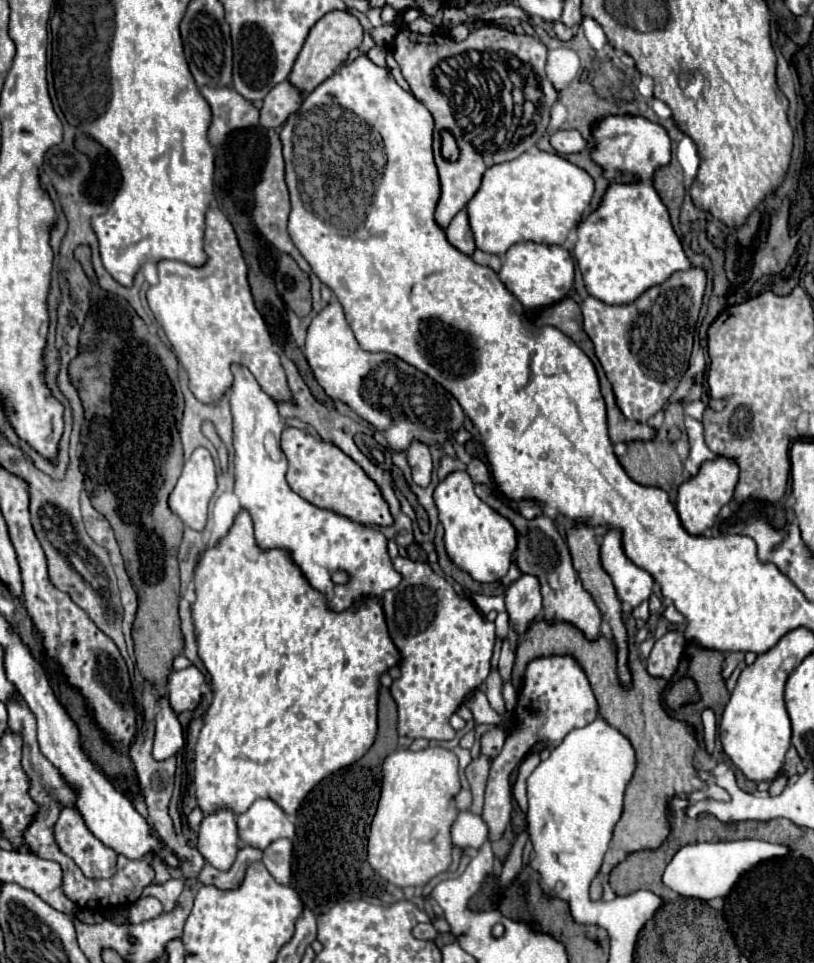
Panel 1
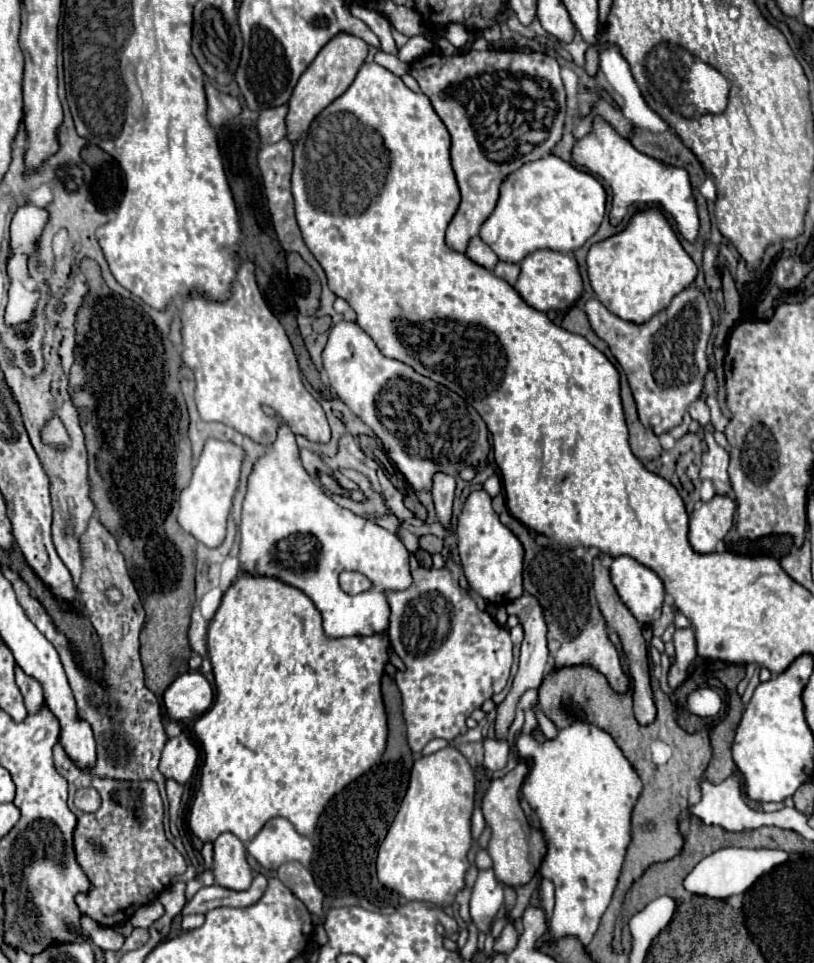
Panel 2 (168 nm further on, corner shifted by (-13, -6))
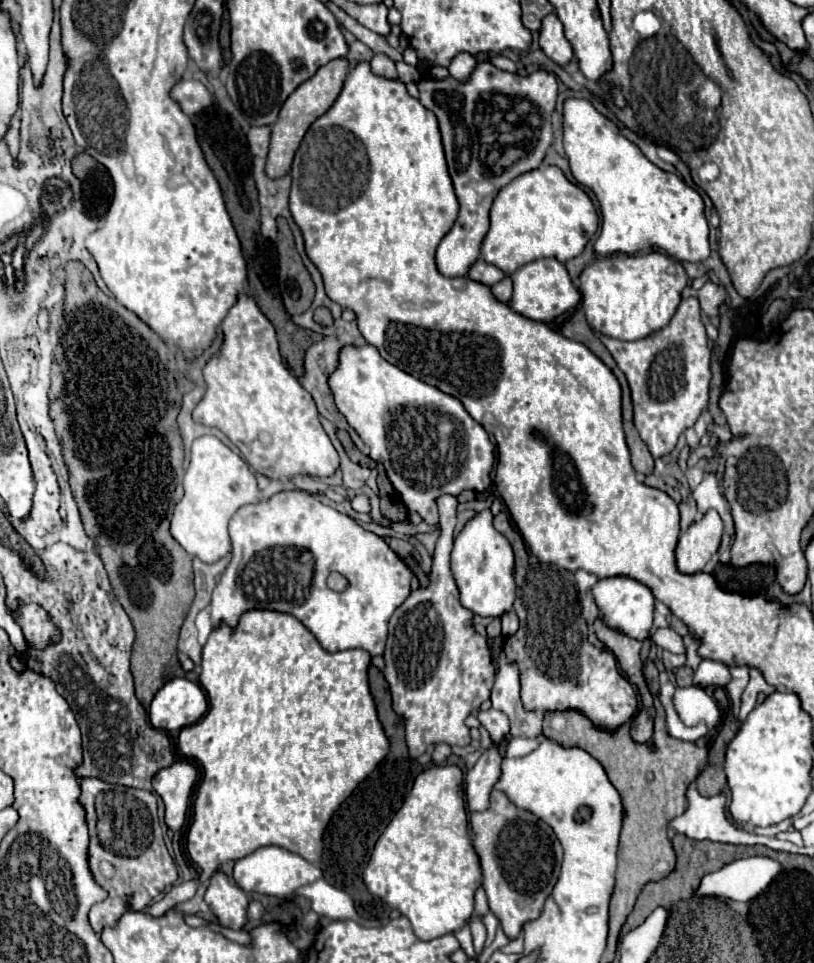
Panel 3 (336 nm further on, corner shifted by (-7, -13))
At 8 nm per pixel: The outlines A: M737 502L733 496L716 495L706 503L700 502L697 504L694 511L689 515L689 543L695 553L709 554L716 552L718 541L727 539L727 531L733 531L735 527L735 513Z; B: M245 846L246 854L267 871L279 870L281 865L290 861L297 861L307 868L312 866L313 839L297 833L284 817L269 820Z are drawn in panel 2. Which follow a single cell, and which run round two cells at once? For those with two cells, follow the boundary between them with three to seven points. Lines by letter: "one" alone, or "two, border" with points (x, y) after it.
A: one
B: one

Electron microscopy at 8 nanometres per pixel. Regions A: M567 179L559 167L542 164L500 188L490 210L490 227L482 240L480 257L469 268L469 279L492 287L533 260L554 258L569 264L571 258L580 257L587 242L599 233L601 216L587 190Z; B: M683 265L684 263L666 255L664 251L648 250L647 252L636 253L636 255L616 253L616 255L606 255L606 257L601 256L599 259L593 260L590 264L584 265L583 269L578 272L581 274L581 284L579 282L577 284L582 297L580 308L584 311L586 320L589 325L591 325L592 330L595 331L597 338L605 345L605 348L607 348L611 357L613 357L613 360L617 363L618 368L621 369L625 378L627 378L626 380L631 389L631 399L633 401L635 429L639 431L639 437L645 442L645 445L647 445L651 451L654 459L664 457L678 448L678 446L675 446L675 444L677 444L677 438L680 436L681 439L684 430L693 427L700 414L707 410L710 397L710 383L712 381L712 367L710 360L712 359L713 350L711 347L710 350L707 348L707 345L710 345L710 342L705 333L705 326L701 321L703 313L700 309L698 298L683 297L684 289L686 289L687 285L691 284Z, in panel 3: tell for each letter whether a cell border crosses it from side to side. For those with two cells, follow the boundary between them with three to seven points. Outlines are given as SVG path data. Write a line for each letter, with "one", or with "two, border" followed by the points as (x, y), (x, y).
A: two, border (480, 257), (482, 256), (490, 263), (496, 265), (506, 274)
B: two, border (683, 297), (669, 321), (659, 329), (639, 339), (623, 340), (598, 331), (595, 332)

